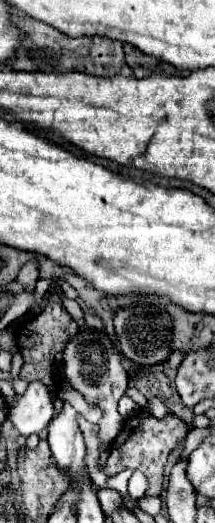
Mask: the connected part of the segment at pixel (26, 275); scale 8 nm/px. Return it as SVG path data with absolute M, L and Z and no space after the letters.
M26 263L20 273L18 273L18 279L16 279L20 285L24 285L28 291L36 287L36 281L38 281L38 263Z

